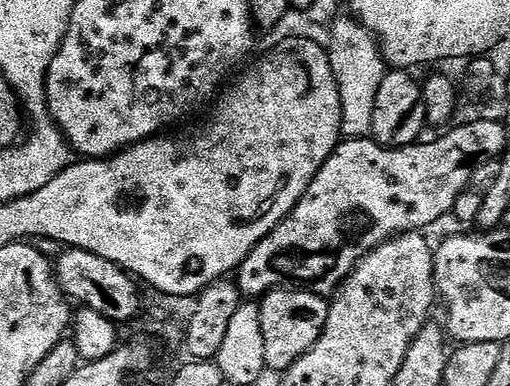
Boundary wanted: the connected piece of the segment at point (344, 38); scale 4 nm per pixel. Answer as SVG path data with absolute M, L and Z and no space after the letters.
M352 17L339 18L332 26L330 39L326 42L333 77L337 81L341 99L341 131L347 140L363 140L372 132L375 119L376 97L380 83L388 72L385 58L377 38Z

